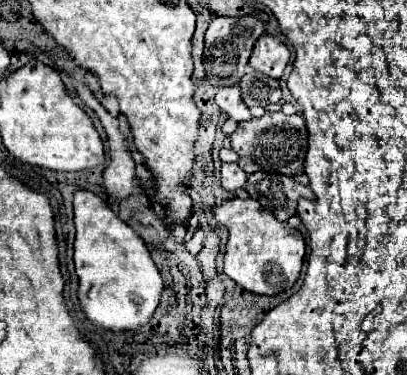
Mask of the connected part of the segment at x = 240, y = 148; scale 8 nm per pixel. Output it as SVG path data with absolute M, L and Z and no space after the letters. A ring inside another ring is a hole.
M265 112L261 118L251 118L241 122L237 130L229 136L231 148L241 156L239 166L247 172L277 172L285 176L303 174L305 154L307 154L307 126L303 116L285 116L283 112Z

